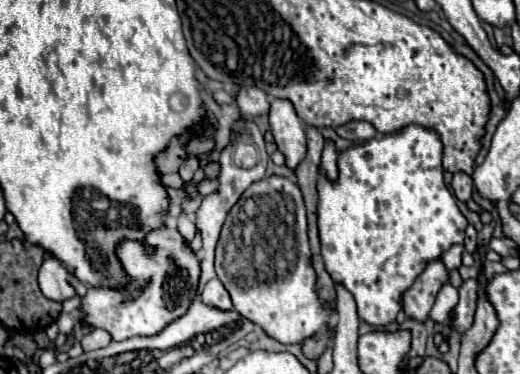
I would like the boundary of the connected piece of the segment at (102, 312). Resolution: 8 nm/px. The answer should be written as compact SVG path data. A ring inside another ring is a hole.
M162 225L160 229L152 229L144 241L120 241L120 245L116 245L116 257L124 269L124 275L130 279L130 285L124 289L88 287L80 303L82 321L86 325L108 331L114 341L124 341L130 337L156 335L160 329L188 311L188 305L192 303L192 297L198 289L200 261L176 227ZM148 247L154 251L148 253ZM144 283L148 285L144 287ZM134 289L140 289L138 299L128 299Z

